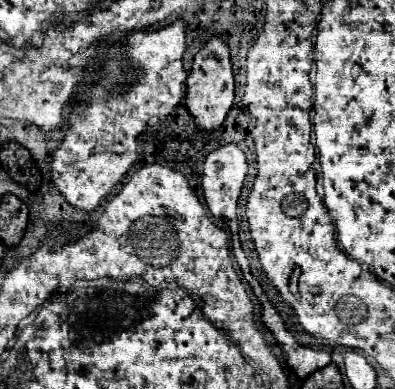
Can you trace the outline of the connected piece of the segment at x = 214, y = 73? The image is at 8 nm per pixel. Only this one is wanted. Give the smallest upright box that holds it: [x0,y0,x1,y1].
[186,36,235,132]

